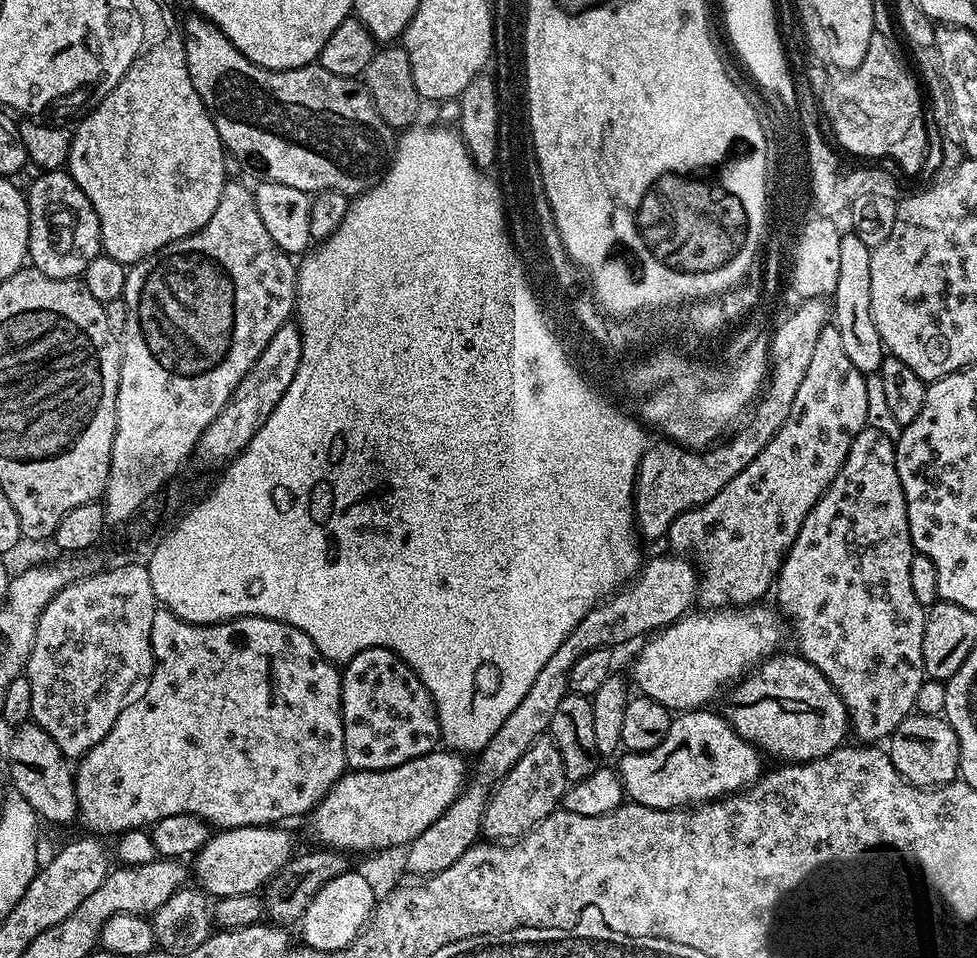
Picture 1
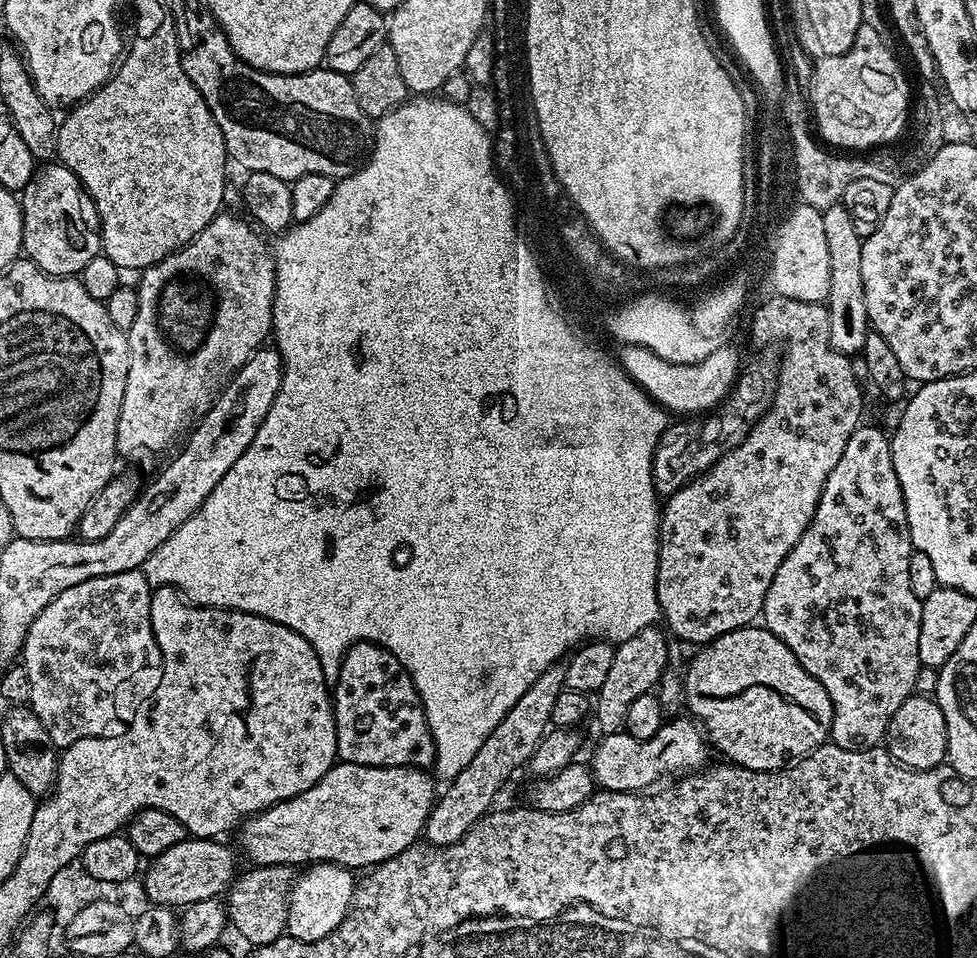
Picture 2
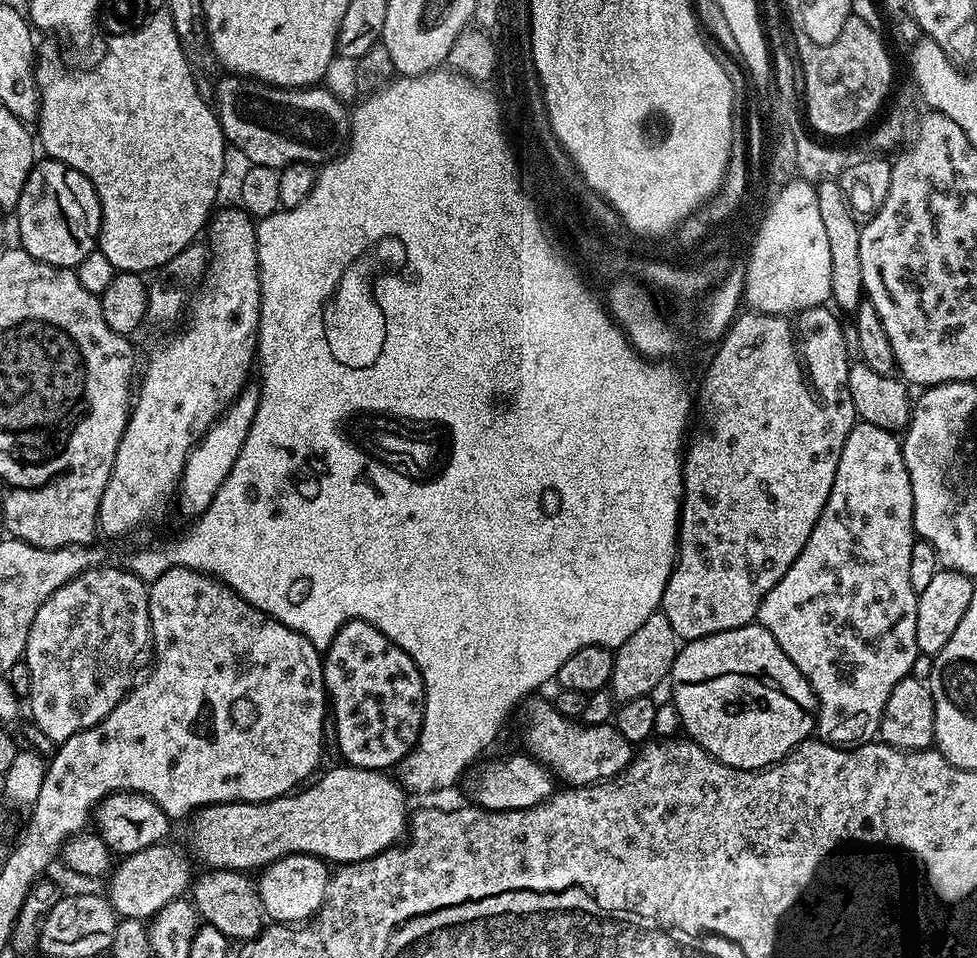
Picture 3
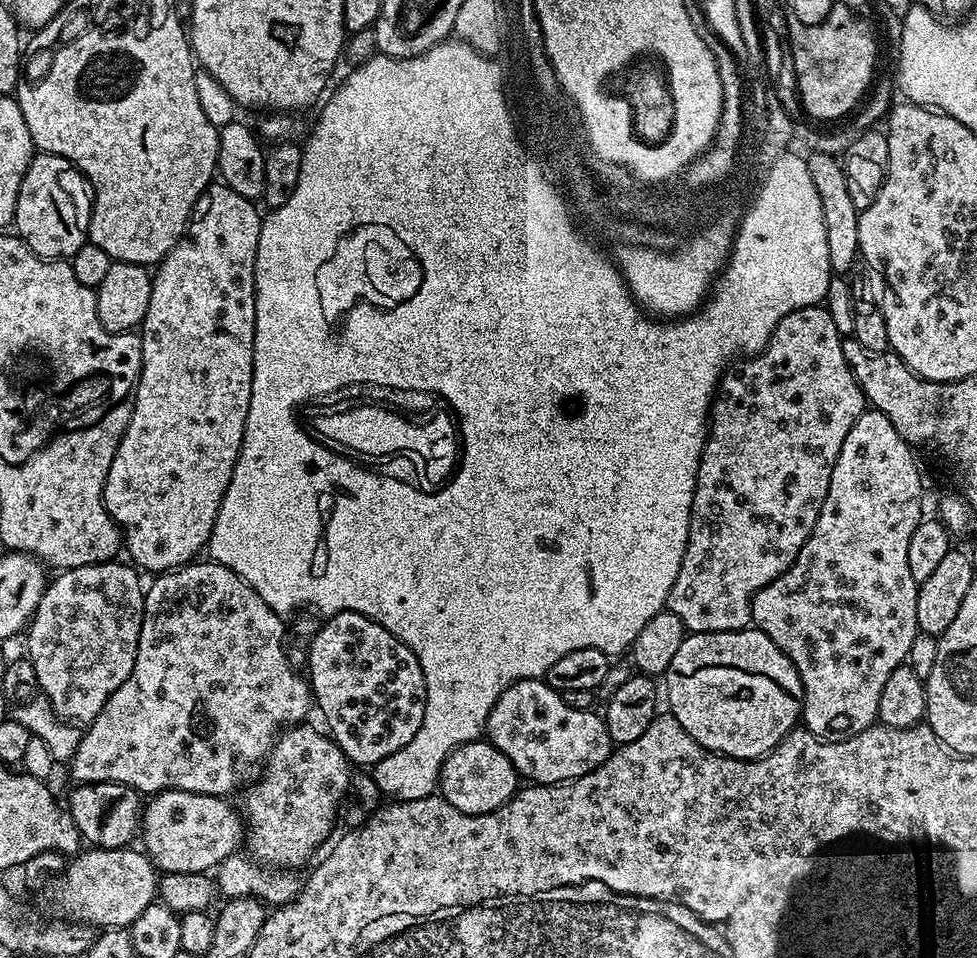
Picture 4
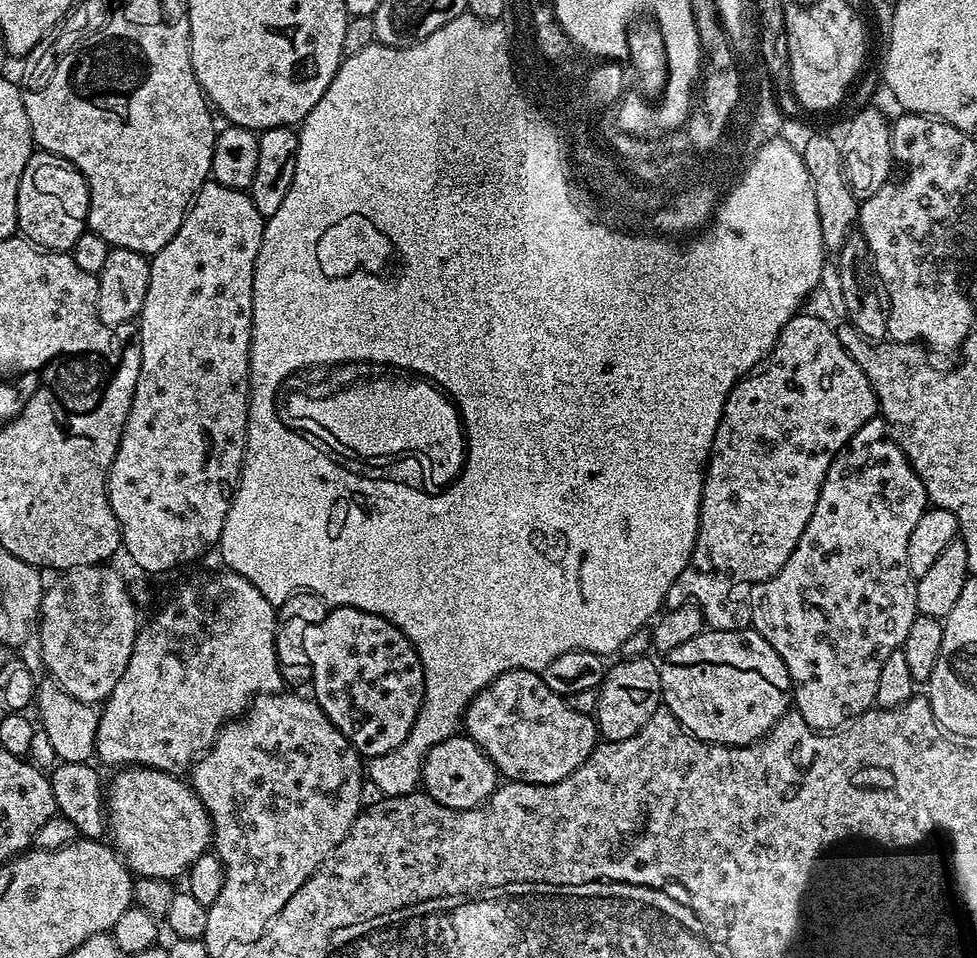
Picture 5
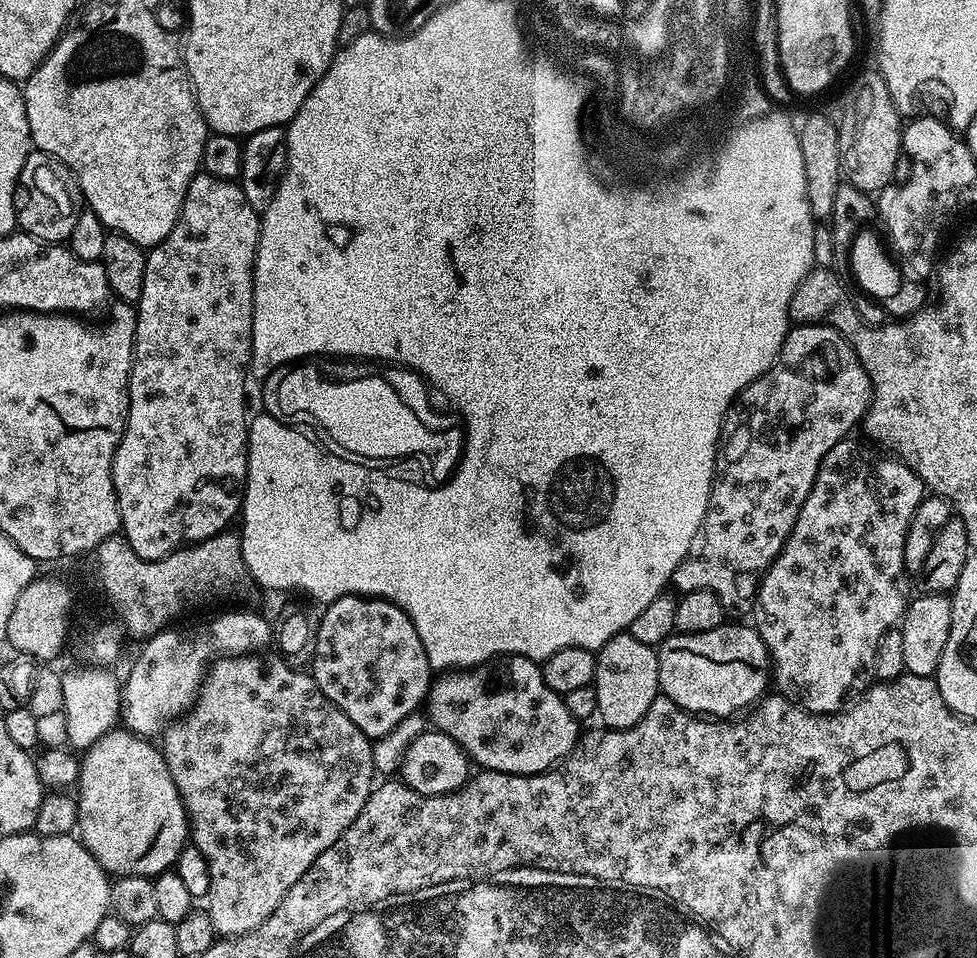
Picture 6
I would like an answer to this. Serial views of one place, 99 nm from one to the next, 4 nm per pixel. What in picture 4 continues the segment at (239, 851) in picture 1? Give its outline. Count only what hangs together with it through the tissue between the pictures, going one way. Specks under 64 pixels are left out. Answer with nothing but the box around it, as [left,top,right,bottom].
[60,846,158,930]

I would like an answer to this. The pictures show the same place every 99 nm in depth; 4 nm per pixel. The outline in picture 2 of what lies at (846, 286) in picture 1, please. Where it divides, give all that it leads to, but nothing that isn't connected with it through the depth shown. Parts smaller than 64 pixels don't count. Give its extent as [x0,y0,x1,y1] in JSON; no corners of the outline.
[822,203,870,358]

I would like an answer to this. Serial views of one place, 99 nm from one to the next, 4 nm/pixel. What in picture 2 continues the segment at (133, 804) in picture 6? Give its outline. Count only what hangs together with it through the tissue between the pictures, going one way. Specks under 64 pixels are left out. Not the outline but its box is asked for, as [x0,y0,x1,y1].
[239,762,438,870]

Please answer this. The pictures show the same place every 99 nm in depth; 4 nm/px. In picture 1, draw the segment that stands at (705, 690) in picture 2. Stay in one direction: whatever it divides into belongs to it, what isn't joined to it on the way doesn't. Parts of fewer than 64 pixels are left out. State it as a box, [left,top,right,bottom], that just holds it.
[722,654,849,762]

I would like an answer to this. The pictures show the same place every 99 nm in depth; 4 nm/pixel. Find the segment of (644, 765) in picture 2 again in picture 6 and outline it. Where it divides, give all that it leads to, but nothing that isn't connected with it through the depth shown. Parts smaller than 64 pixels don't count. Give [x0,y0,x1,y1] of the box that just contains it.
[426,656,582,776]

